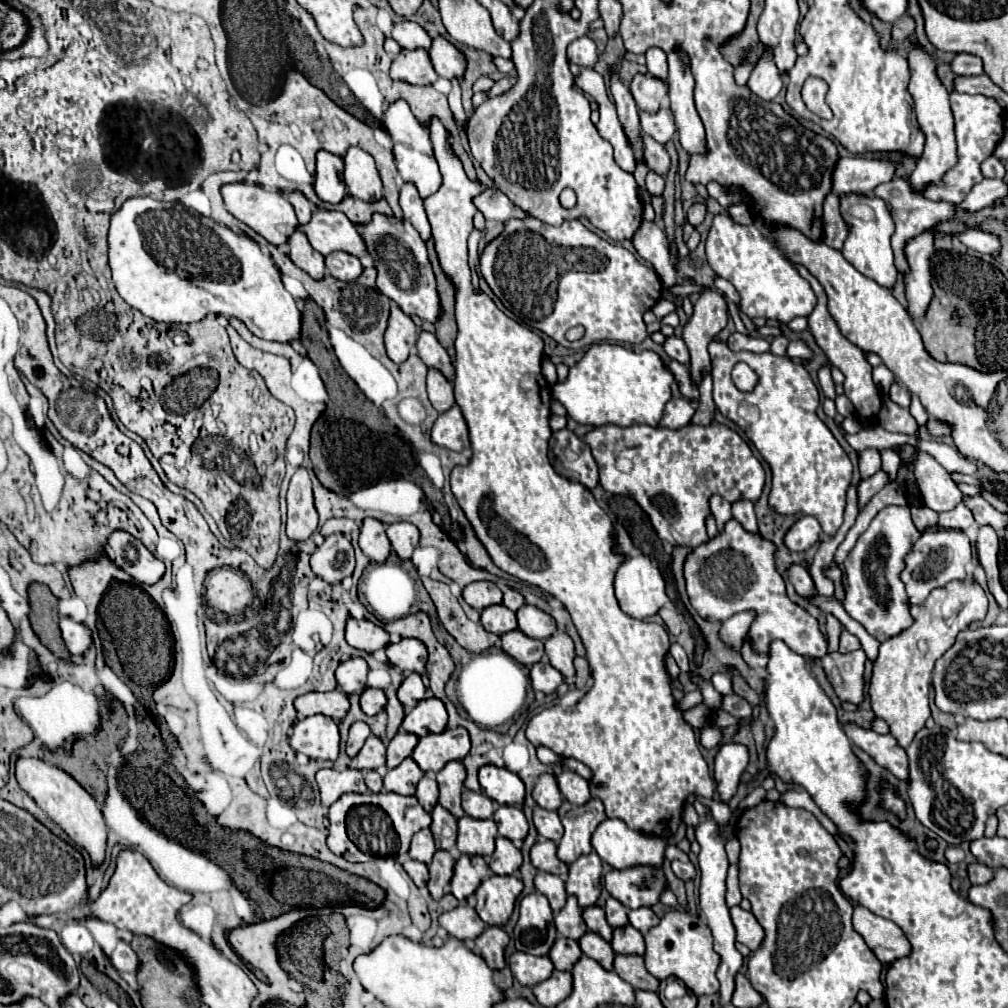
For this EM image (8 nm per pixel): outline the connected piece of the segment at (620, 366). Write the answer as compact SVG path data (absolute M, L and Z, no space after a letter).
M603 342L593 344L585 356L569 368L567 378L553 386L553 398L559 400L565 406L567 416L579 424L615 424L623 428L647 424L659 428L663 408L671 400L673 382L673 374L665 370L665 362L657 352L635 352L619 344Z

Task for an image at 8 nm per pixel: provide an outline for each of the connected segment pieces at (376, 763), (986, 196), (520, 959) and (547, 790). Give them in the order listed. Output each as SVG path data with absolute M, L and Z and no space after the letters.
M369 736L361 752L351 762L357 770L379 770L385 766L385 744L377 736Z
M985 178L977 186L973 186L973 190L965 196L961 204L957 204L957 208L967 210L967 212L977 212L989 206L991 202L995 202L997 198L1005 198L1005 196L1007 196L1007 186L1003 180Z
M515 952L509 958L509 968L513 972L513 976L519 980L519 984L523 986L535 986L543 980L547 980L551 976L551 972L555 970L553 962L549 956L531 956L525 952Z
M553 774L539 776L539 782L533 788L533 798L545 810L557 810L561 806L563 798L561 798L561 792Z

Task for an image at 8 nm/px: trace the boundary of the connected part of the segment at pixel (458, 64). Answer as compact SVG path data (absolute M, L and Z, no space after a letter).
M433 36L433 46L429 50L429 56L431 56L431 62L435 66L435 72L445 78L445 80L461 80L463 74L465 74L465 68L467 68L467 60L465 56L451 44L447 42L445 38L441 36Z

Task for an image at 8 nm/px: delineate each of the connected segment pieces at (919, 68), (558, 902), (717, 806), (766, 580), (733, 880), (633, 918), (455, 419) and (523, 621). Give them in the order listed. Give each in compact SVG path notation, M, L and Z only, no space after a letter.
M911 44L911 52L907 58L909 58L909 66L911 66L909 92L915 98L915 112L917 112L921 130L927 136L925 152L915 168L915 172L911 174L911 188L921 194L929 186L943 186L945 172L957 164L957 148L955 148L955 132L953 132L953 114L949 108L949 94L941 86L931 58L917 44Z
M537 872L535 876L535 888L537 892L545 894L549 904L551 904L551 910L557 914L563 906L565 906L565 884L559 876L555 874L549 874L549 872Z
M696 795L696 800L707 806L707 808L711 808L711 812L713 812L713 816L719 824L725 824L729 820L729 806L727 804L723 806L721 802L715 802L715 800L709 800L700 795Z
M729 520L725 524L725 530L719 532L717 538L709 540L707 544L697 546L687 556L687 560L685 560L685 580L687 580L689 600L691 600L693 608L705 620L715 622L715 620L723 620L723 616L733 616L741 610L755 610L757 618L753 622L751 638L753 638L753 646L755 646L757 652L767 652L771 640L779 638L793 652L797 652L801 656L819 656L819 658L823 658L827 654L827 642L825 642L823 634L819 632L817 620L809 612L805 612L803 608L793 604L785 594L785 582L783 582L781 574L775 568L775 546L769 540L765 540L757 534L745 532L737 520Z
M731 866L729 868L729 874L727 874L727 906L733 908L733 906L739 906L743 900L741 892L739 892L739 880L737 880L737 866Z
M637 908L637 910L629 910L629 922L631 922L641 934L647 934L649 928L657 926L659 918L653 914L651 908Z
M453 406L445 414L439 414L431 430L431 440L437 446L455 452L463 452L469 446L469 432L459 406Z
M529 604L519 608L517 620L519 620L519 630L525 632L529 638L543 640L555 632L555 620L551 622L551 616L547 612Z

